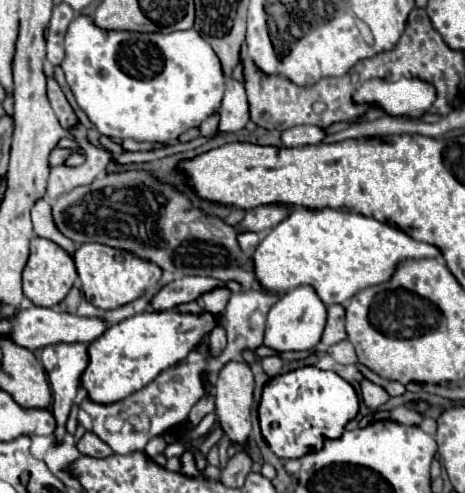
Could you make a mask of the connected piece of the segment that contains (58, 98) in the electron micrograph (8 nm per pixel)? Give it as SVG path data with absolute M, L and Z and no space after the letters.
M50 61L44 63L44 75L48 79L48 101L50 101L56 117L58 117L58 121L62 123L64 129L76 127L78 125L78 117L74 115L74 111L72 111L70 103L66 101L60 85L56 83L56 79L54 79L54 67L52 67Z

